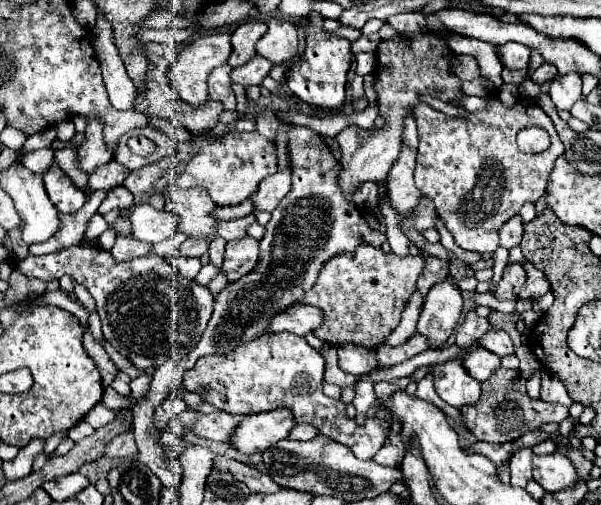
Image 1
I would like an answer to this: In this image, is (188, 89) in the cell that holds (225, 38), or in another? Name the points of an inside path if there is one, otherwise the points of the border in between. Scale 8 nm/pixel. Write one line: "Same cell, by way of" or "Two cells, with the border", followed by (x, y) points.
Same cell, by way of (214, 61)

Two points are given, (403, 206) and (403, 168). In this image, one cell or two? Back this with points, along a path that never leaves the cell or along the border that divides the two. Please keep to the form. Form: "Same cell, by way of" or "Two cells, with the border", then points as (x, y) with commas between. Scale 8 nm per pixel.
Same cell, by way of (400, 187)

